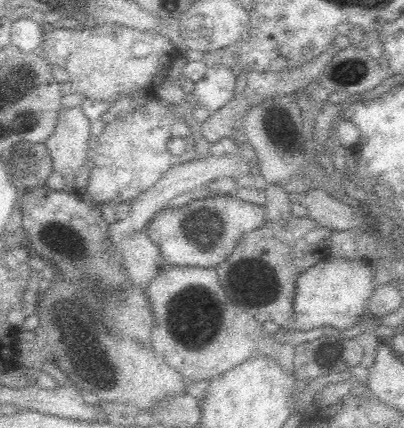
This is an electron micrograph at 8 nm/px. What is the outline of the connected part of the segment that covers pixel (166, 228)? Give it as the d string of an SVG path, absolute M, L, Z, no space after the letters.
M218 194L160 212L147 224L145 232L159 248L168 266L218 266L232 254L238 241L266 221L266 207L240 200L230 194Z

